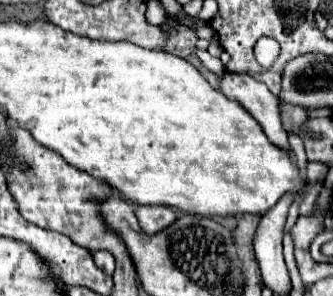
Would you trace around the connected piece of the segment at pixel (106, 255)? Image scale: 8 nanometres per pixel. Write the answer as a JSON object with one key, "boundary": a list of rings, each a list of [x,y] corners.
{"boundary":[[[98,250],[94,252],[94,262],[100,270],[104,270],[106,274],[114,272],[114,256],[108,250]]]}

